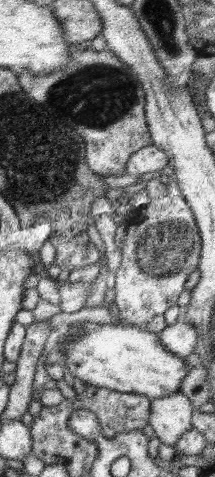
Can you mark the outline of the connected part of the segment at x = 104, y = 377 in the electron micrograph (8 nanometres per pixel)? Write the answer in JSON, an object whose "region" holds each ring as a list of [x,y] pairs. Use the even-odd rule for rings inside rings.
{"region":[[[79,324],[81,331],[71,335],[67,341],[63,341],[62,351],[65,353],[64,368],[69,368],[74,377],[82,380],[84,384],[95,385],[108,390],[121,393],[145,395],[152,401],[165,398],[181,391],[181,382],[189,374],[191,366],[187,365],[183,358],[173,354],[160,342],[159,334],[149,332],[140,326],[125,326],[112,324]]]}

